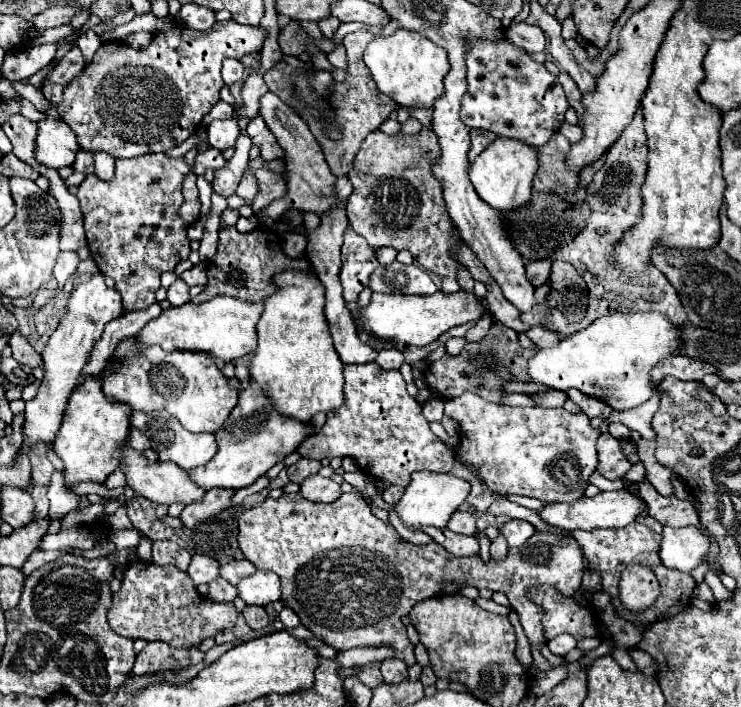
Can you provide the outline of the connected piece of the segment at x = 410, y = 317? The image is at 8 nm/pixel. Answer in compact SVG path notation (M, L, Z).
M375 292L365 308L355 308L353 316L361 324L361 328L381 340L399 342L405 346L427 346L435 342L443 332L453 326L477 320L487 306L469 292L443 294L435 292L431 296L405 296L405 294L379 294Z

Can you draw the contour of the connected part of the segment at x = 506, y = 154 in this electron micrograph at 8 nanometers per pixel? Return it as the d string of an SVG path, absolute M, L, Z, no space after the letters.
M497 138L495 144L487 146L471 164L469 168L469 178L475 186L475 192L493 208L511 212L523 204L529 202L533 186L533 174L537 168L537 152L533 146L523 144L519 140L511 138Z

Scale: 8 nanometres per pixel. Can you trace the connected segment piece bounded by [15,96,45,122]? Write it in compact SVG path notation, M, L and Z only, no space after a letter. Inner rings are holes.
M15 96L15 100L21 104L21 114L25 116L25 118L29 118L29 120L33 120L33 122L39 122L41 118L45 118L45 114L41 114L27 98L23 98L23 96Z

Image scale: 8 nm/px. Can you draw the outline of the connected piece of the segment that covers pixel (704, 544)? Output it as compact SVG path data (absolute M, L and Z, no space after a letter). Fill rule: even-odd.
M665 526L659 556L663 566L691 574L693 568L703 564L703 558L709 552L709 548L711 542L701 530L691 526L685 528Z

